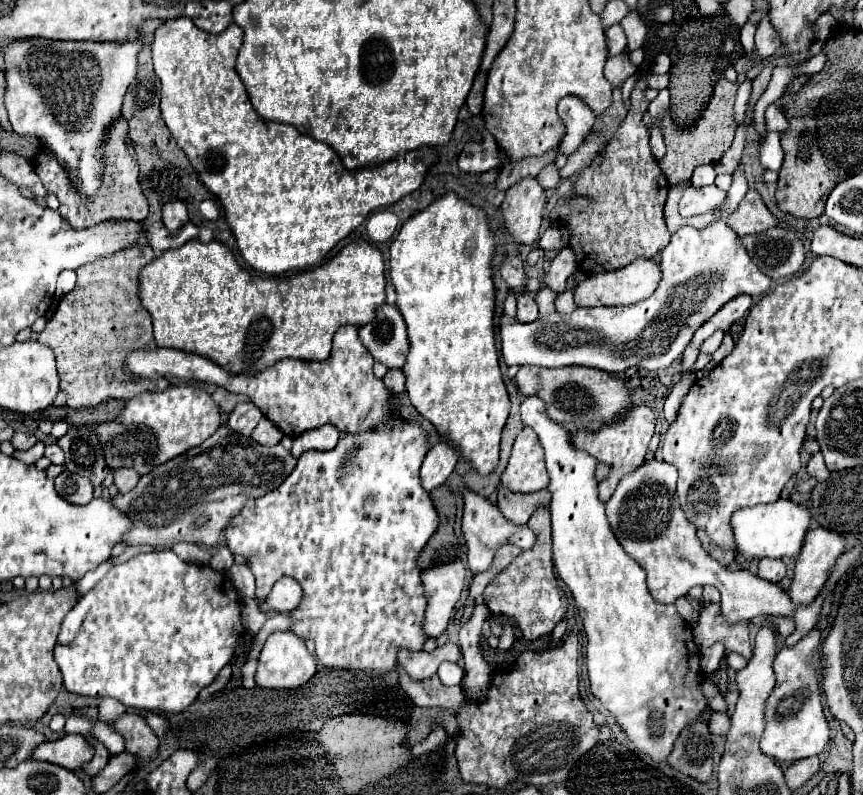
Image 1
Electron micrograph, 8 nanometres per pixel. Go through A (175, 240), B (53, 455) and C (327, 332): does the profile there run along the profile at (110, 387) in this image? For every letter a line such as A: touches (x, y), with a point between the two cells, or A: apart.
A: touches (150, 246)
B: apart
C: touches (144, 306)

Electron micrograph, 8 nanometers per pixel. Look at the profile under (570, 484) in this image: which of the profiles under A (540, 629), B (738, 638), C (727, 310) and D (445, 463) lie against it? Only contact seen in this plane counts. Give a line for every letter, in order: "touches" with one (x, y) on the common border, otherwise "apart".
A: touches (551, 547)
B: touches (693, 639)
C: apart
D: apart

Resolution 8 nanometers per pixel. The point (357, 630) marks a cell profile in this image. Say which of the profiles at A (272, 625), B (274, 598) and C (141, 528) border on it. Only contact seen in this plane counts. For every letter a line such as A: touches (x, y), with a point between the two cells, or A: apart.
A: touches (292, 621)
B: touches (297, 583)
C: touches (262, 495)

